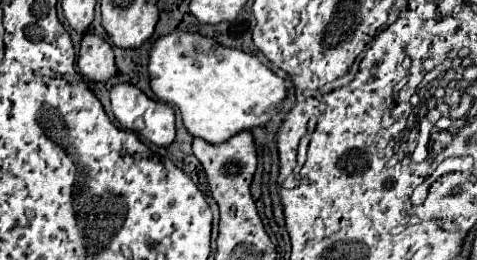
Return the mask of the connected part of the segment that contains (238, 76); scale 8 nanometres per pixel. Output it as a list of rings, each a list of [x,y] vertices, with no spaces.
[[[172,32],[162,38],[158,38],[150,50],[150,86],[154,94],[174,108],[180,110],[186,130],[206,140],[208,144],[222,144],[228,138],[240,134],[242,130],[250,130],[256,126],[266,126],[272,122],[276,114],[280,114],[276,108],[286,98],[286,82],[280,74],[272,72],[268,66],[264,66],[254,54],[246,54],[242,50],[224,48],[218,42],[190,32]]]

